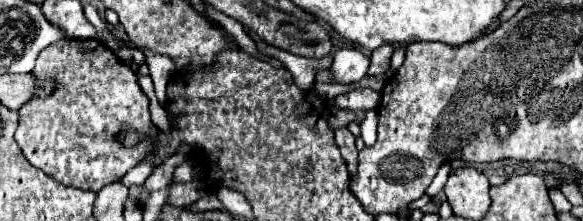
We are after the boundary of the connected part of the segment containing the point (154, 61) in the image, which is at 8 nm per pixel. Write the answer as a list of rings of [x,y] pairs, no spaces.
[[[145,52],[145,62],[149,66],[149,74],[153,78],[153,84],[155,84],[155,94],[159,98],[159,102],[163,104],[165,100],[165,88],[167,88],[167,80],[169,80],[169,74],[175,72],[175,64],[167,58],[167,56],[159,56],[155,52]]]

